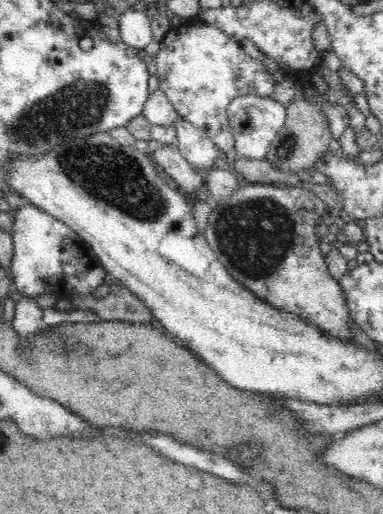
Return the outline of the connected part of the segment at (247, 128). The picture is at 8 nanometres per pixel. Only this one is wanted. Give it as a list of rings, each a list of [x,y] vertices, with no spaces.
[[[243,95],[232,99],[228,110],[228,122],[235,137],[235,149],[242,158],[254,158],[264,161],[267,151],[271,149],[278,131],[286,124],[287,107],[285,103],[275,101],[273,97]]]

